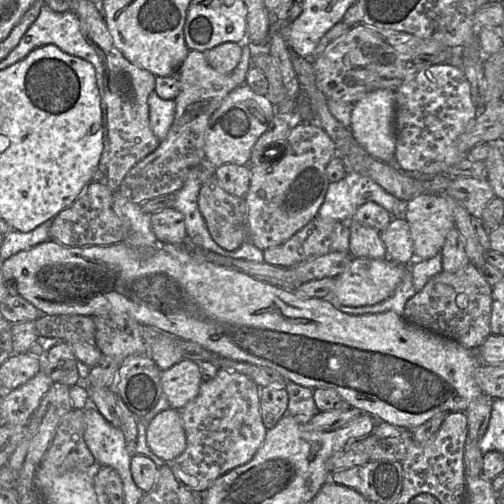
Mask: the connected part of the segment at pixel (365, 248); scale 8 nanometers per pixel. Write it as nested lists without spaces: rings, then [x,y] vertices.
[[[349,222],[349,253],[358,258],[385,258],[387,251],[380,232],[356,222]]]

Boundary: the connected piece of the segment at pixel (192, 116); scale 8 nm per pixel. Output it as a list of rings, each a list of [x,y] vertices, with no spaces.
[[[190,50],[175,75],[180,92],[174,100],[175,118],[166,138],[155,151],[129,170],[117,190],[122,197],[138,205],[159,196],[175,194],[183,187],[190,170],[206,161],[204,146],[209,119],[227,95],[239,86],[231,74],[216,71],[205,55],[196,50]]]

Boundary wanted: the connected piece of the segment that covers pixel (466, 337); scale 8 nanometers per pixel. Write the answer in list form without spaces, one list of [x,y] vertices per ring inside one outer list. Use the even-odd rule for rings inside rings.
[[[469,263],[457,272],[442,271],[410,298],[403,317],[409,323],[450,338],[462,346],[477,351],[490,336],[492,289],[478,268]]]

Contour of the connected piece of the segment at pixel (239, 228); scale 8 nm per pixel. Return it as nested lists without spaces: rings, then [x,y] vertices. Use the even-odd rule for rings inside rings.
[[[212,176],[202,184],[198,207],[212,239],[223,249],[234,251],[247,240],[247,206],[244,198],[226,192],[217,178]]]

